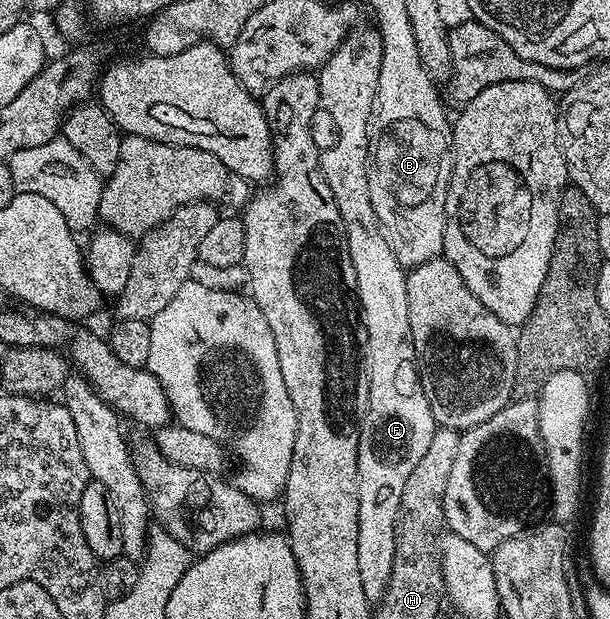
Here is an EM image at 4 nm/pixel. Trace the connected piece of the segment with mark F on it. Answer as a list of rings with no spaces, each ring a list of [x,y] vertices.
[[[358,26],[345,37],[331,54],[328,62],[316,73],[321,99],[320,111],[329,115],[337,131],[337,141],[321,152],[321,169],[327,186],[335,198],[339,218],[347,238],[347,250],[351,254],[351,266],[355,266],[357,303],[365,342],[365,369],[367,370],[367,406],[361,417],[359,430],[359,454],[357,455],[357,485],[359,486],[359,574],[363,581],[363,594],[371,602],[383,598],[387,582],[391,578],[391,565],[395,562],[395,522],[399,514],[399,501],[403,498],[403,486],[411,470],[423,458],[427,445],[436,434],[439,425],[431,414],[431,406],[423,394],[421,375],[417,372],[417,359],[411,338],[411,326],[407,314],[406,269],[397,261],[397,255],[387,246],[375,210],[371,210],[371,190],[367,190],[367,162],[369,161],[369,119],[375,102],[375,86],[379,86],[379,66],[383,62],[381,34],[376,27]]]

